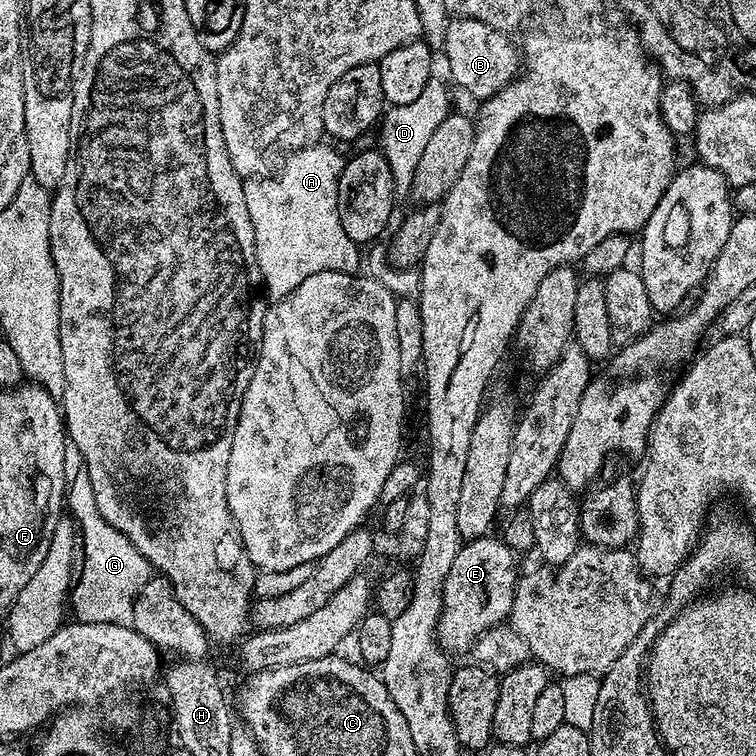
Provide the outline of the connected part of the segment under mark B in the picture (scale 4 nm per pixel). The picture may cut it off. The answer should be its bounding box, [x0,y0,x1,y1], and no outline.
[442,18,522,102]

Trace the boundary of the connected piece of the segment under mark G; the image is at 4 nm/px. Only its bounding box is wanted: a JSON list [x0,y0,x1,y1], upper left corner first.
[66,465,154,626]

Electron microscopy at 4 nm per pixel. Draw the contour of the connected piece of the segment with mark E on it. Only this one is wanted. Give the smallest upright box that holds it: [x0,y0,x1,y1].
[436,534,517,654]

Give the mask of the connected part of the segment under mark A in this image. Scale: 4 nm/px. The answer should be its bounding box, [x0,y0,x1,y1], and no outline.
[245,143,361,297]

